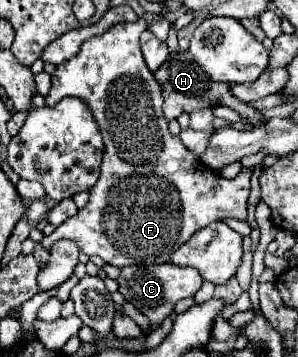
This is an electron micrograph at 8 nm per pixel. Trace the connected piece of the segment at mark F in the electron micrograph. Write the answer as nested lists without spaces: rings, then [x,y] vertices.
[[[143,17],[133,23],[113,25],[103,35],[87,39],[81,45],[79,53],[73,59],[59,63],[55,73],[51,75],[51,89],[45,95],[45,105],[55,107],[63,97],[79,97],[81,101],[85,101],[99,125],[105,151],[99,181],[89,189],[89,203],[79,209],[75,217],[61,223],[49,237],[41,239],[45,251],[49,251],[49,247],[59,239],[75,239],[87,257],[99,255],[113,267],[139,263],[155,265],[167,263],[171,253],[177,251],[195,231],[215,221],[223,221],[227,217],[247,221],[249,179],[253,169],[243,167],[235,179],[225,179],[209,167],[203,167],[203,163],[181,143],[181,139],[169,133],[167,119],[161,111],[161,87],[155,81],[153,73],[147,71],[139,47],[139,35],[147,27],[149,25]]]

